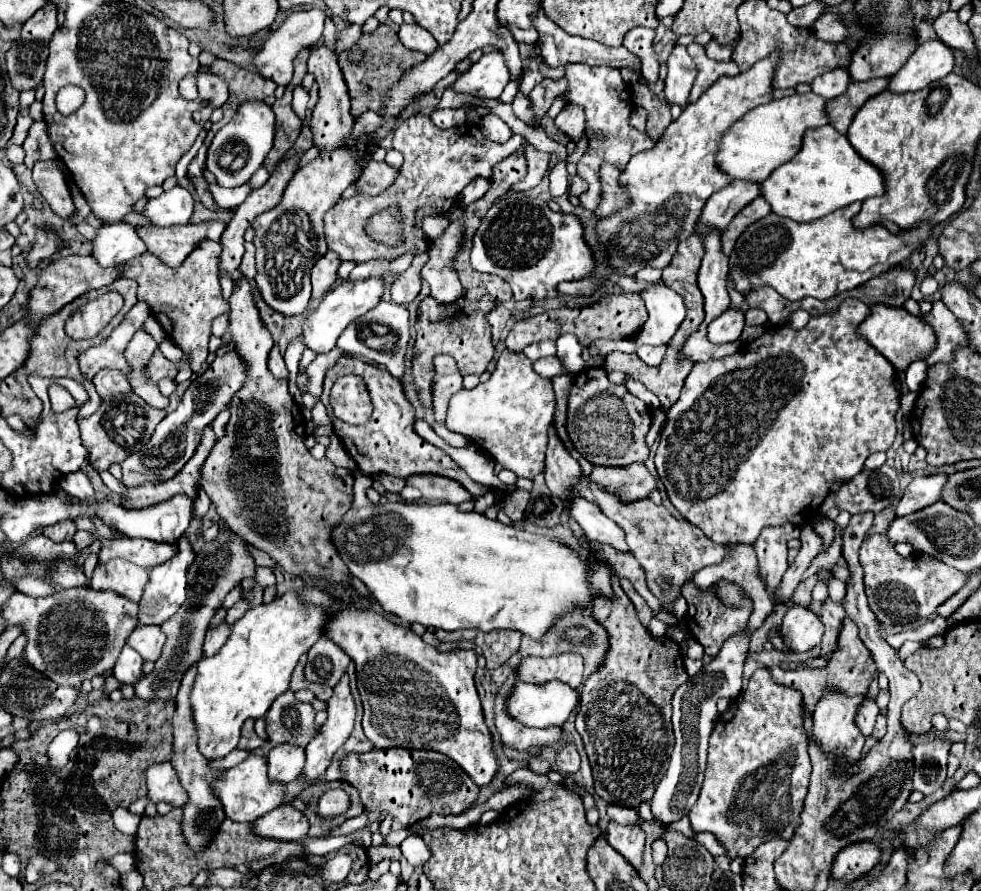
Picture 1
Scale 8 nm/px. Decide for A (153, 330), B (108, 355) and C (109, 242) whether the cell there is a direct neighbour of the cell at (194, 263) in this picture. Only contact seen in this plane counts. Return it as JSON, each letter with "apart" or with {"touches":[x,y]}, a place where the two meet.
{"A":{"touches":[160,324]},"B":{"touches":[146,305]},"C":{"touches":[132,258]}}

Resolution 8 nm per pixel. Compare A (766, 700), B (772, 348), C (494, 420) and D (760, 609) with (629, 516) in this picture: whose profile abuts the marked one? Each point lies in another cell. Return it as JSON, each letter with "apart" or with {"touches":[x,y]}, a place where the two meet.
{"A":"apart","B":{"touches":[704,533]},"C":"apart","D":{"touches":[714,564]}}

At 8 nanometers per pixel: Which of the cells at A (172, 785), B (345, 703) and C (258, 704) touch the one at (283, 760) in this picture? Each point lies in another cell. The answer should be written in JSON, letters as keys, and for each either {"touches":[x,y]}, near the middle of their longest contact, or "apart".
{"A":"apart","B":{"touches":[304,762]},"C":"apart"}

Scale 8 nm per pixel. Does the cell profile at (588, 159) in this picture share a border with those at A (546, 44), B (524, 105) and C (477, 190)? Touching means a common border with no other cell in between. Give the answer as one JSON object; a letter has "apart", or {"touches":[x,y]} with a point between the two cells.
{"A":{"touches":[592,65]},"B":"apart","C":"apart"}

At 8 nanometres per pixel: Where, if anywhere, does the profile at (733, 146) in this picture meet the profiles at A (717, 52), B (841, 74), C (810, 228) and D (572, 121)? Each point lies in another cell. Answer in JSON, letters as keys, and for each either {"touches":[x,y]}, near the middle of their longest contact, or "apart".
{"A":"apart","B":{"touches":[818,95]},"C":"apart","D":"apart"}

